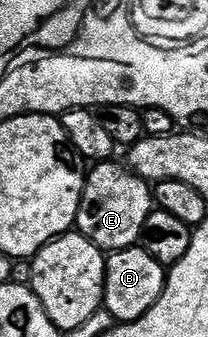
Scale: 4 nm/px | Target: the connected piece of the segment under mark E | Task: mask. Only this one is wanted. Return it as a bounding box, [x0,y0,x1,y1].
[76,161,154,253]

